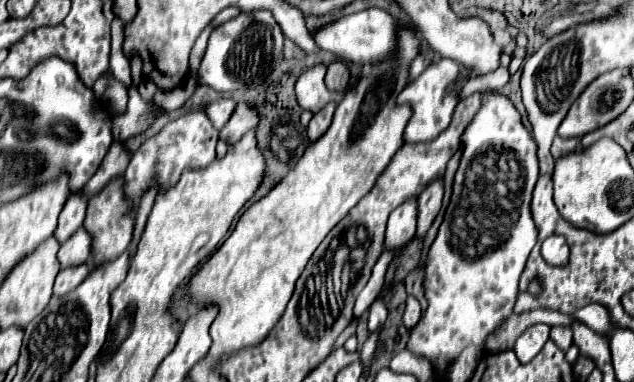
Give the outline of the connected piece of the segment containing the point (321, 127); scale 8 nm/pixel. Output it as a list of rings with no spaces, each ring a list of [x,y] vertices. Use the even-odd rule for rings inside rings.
[[[327,104],[327,108],[323,108],[317,114],[313,114],[313,118],[311,118],[309,126],[307,126],[307,136],[309,136],[311,142],[315,142],[317,138],[321,138],[325,134],[325,130],[331,124],[333,112],[335,112],[335,104]]]

